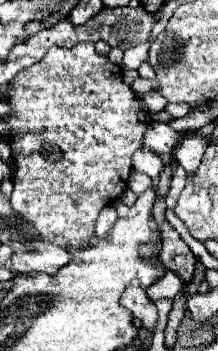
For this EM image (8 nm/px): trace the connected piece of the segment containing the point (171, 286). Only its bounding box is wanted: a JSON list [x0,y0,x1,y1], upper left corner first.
[147,270,183,302]

